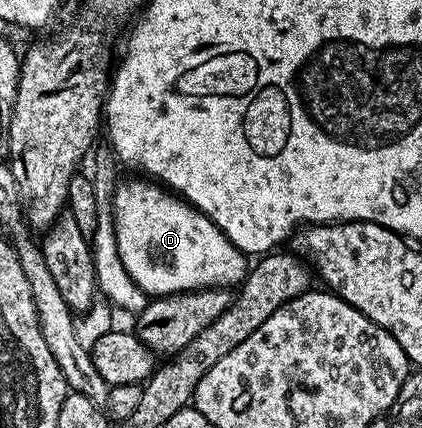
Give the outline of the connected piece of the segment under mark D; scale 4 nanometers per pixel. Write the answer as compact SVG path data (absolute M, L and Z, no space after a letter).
M137 179L141 180L129 180L126 184L121 182L116 185L113 200L113 218L119 258L122 259L127 274L129 274L138 287L145 292L145 295L149 298L156 298L159 296L174 296L177 292L191 292L202 288L225 288L226 286L230 286L229 284L233 284L232 286L240 285L241 281L245 279L245 273L247 271L247 263L245 264L245 260L247 260L246 253L240 252L240 250L230 242L227 236L219 230L219 226L215 226L215 222L211 222L198 208L194 208L192 204L188 204L186 200L181 199L180 196L170 192L168 188L154 182L152 179Z

